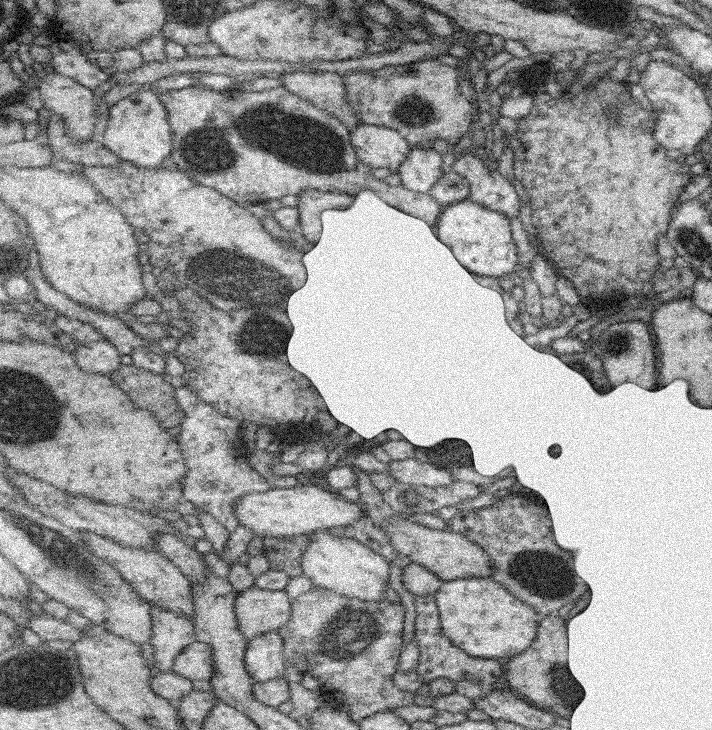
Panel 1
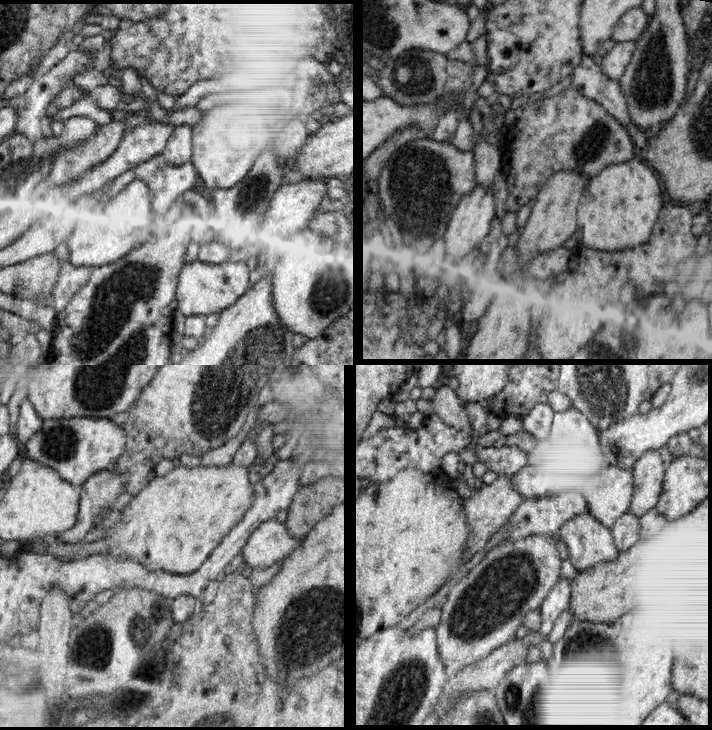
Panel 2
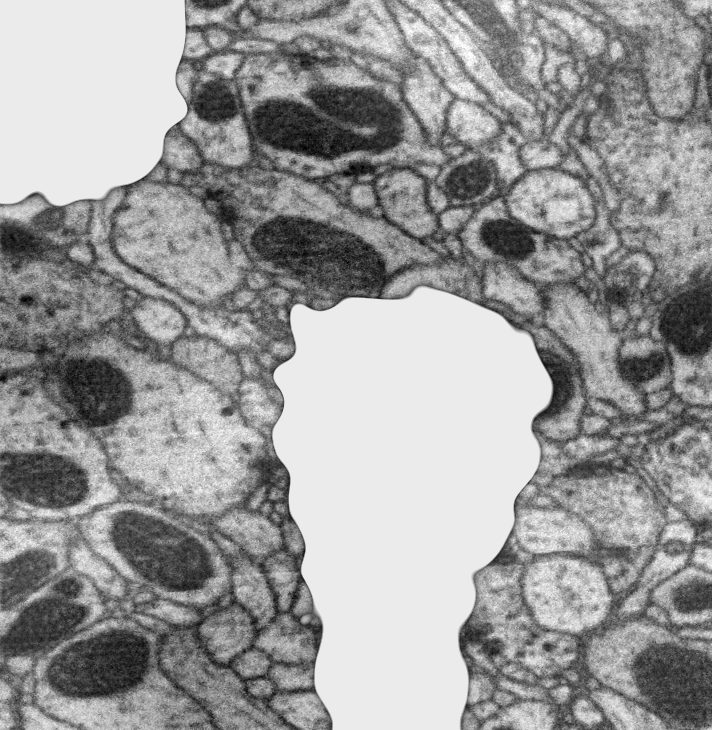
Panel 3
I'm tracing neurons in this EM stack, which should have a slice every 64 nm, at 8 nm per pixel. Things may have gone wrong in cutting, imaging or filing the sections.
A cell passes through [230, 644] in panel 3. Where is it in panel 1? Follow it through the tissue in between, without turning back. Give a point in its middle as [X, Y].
[173, 633]

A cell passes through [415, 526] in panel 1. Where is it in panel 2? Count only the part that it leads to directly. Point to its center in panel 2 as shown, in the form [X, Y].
[553, 221]

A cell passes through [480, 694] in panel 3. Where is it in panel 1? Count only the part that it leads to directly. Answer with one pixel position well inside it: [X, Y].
[385, 729]

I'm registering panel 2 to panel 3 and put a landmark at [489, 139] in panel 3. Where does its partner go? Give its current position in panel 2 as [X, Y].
[153, 188]

